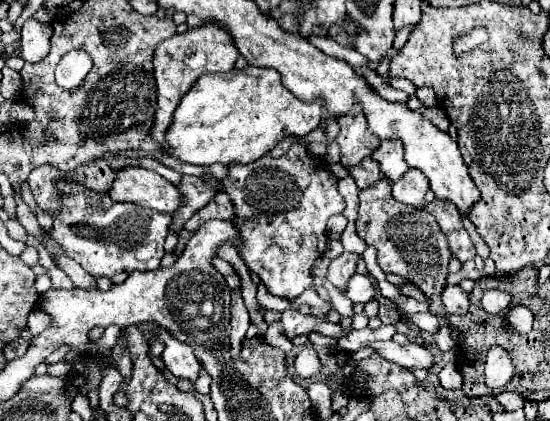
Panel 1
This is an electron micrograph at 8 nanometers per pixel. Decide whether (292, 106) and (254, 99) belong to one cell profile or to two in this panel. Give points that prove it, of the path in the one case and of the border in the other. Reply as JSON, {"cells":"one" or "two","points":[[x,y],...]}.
{"cells":"one","points":[[286,114]]}

